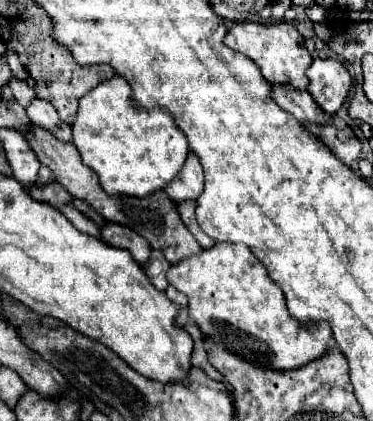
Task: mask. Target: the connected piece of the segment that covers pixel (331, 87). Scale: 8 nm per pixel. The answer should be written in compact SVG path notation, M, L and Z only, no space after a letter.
M314 58L312 66L306 70L306 76L310 80L308 92L316 104L328 114L338 112L352 86L352 76L344 64L334 58Z

